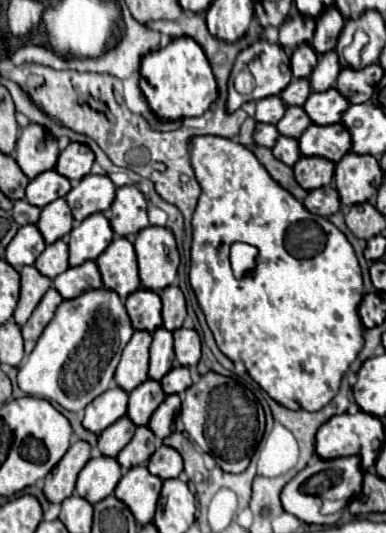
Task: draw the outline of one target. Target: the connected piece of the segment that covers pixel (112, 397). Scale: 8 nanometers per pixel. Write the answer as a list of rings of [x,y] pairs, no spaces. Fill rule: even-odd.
[[[110,387],[86,407],[82,419],[84,429],[100,435],[106,427],[110,427],[114,421],[126,415],[126,405],[128,405],[128,393],[122,391],[120,387]]]

